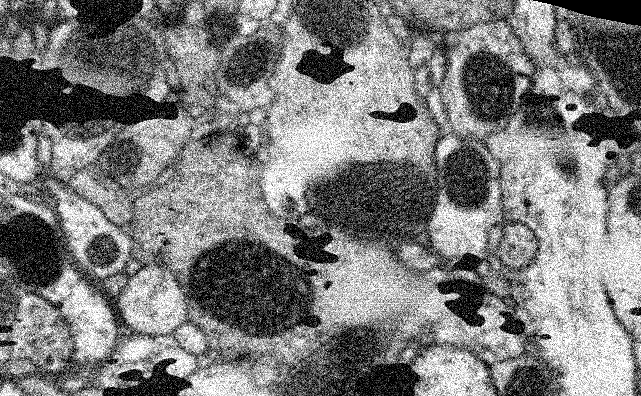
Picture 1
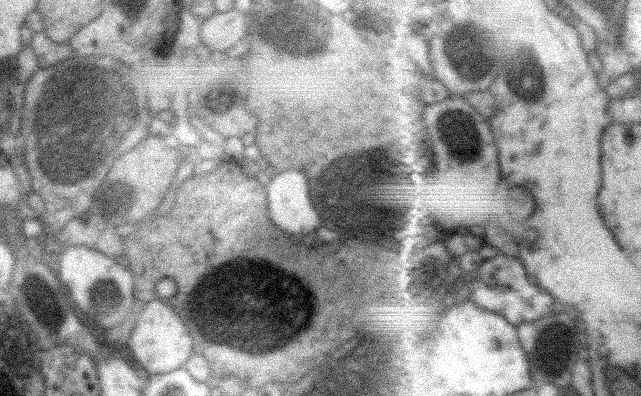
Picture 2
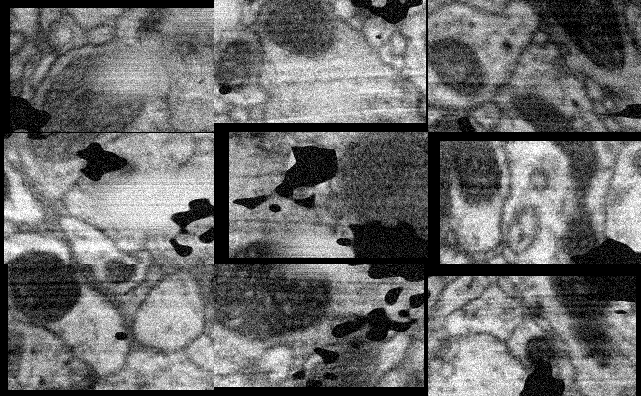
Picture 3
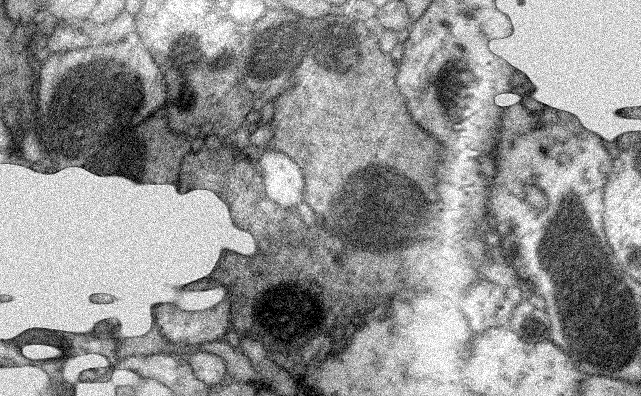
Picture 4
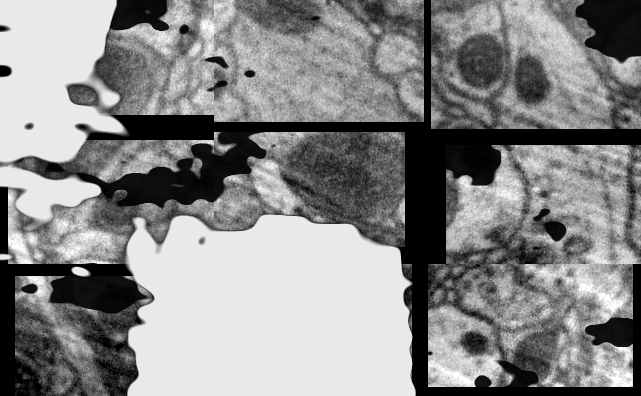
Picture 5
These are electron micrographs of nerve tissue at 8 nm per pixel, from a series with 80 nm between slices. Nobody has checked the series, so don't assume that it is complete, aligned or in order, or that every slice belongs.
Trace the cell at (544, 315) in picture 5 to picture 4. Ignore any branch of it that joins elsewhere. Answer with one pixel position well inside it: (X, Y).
(488, 306)

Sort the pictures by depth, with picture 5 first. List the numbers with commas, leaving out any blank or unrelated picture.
5, 2, 1, 3, 4

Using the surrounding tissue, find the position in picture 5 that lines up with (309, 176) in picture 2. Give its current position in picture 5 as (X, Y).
(286, 157)

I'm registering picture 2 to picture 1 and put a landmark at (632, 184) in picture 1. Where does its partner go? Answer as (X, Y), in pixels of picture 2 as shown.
(620, 128)

